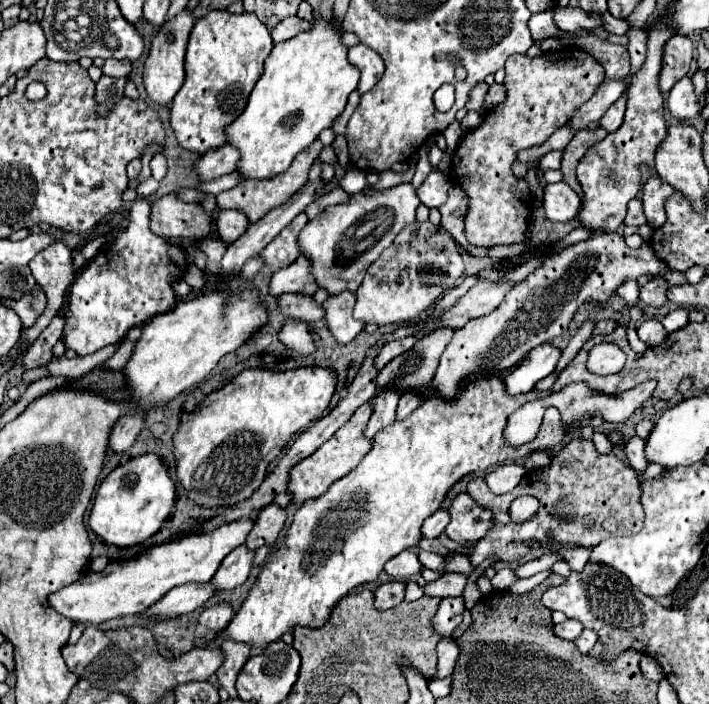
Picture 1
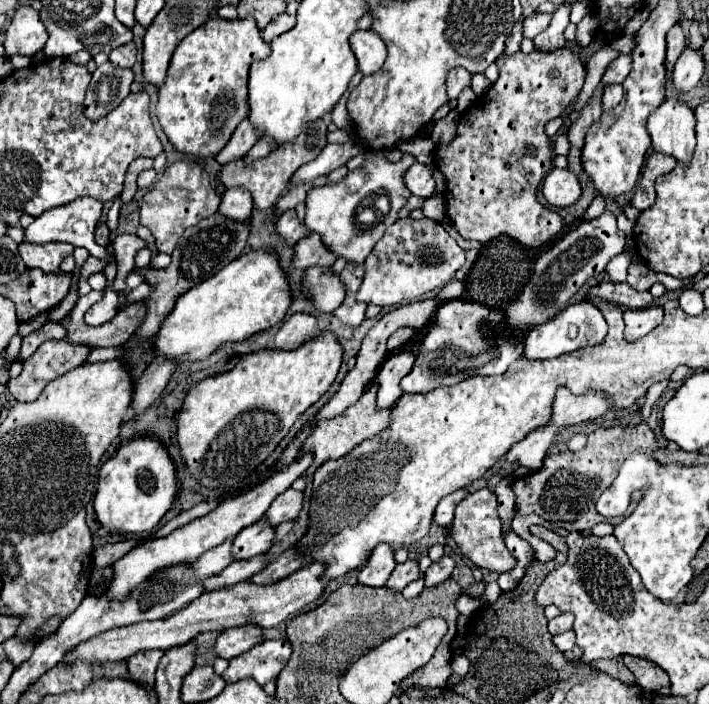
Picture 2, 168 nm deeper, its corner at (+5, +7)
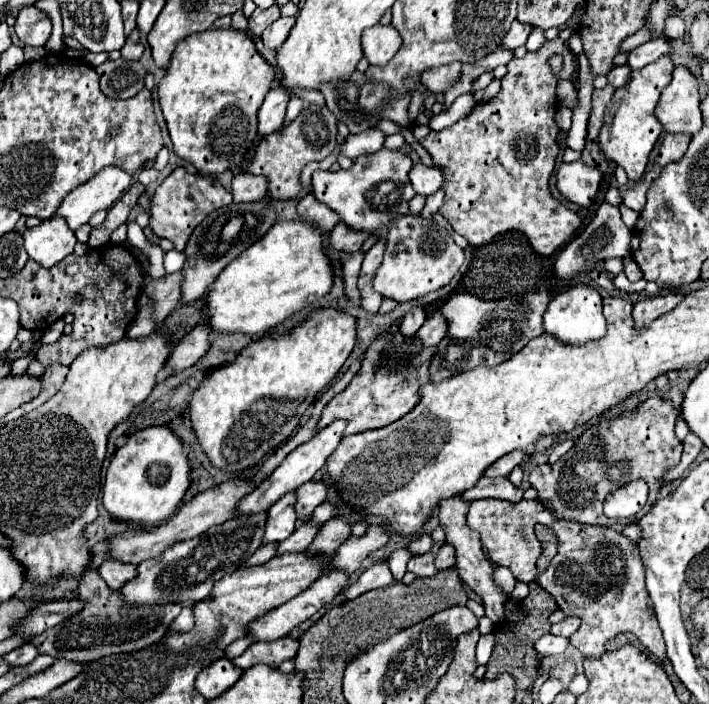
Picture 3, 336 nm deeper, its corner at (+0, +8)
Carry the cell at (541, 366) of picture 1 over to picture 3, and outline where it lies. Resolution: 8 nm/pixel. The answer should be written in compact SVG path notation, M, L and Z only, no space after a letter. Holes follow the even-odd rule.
M578 285L558 293L544 313L544 333L560 339L564 345L584 345L598 341L606 333L606 321L602 315L602 297L588 285Z

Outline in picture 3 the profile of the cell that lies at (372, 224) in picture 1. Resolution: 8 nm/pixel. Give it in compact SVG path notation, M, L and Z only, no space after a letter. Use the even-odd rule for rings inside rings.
M380 149L376 153L358 157L356 163L346 171L316 171L312 175L312 193L320 203L328 205L340 217L340 223L356 231L378 235L392 219L398 217L400 197L404 197L404 193L410 189L410 169L412 159L406 151Z

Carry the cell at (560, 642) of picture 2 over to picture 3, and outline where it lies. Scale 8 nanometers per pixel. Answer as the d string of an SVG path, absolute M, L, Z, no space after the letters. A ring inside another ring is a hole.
M548 633L548 635L540 637L540 641L536 641L536 651L542 657L546 657L546 655L560 655L560 653L566 651L568 643L570 643L568 637L556 637L556 635Z

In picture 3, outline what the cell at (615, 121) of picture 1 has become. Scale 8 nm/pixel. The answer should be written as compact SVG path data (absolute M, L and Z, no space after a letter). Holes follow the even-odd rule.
M622 65L622 67L614 67L610 73L608 73L608 83L614 87L614 89L620 89L626 85L628 81L628 75L630 75L630 69L628 65Z

